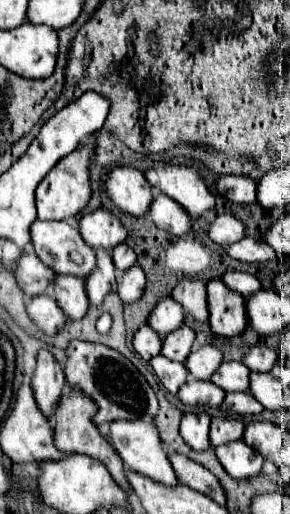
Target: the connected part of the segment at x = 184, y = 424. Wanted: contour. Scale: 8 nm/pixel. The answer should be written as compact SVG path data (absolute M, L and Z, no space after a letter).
M205 413L183 415L179 435L195 451L209 449L211 447L209 445L209 415L205 415Z

